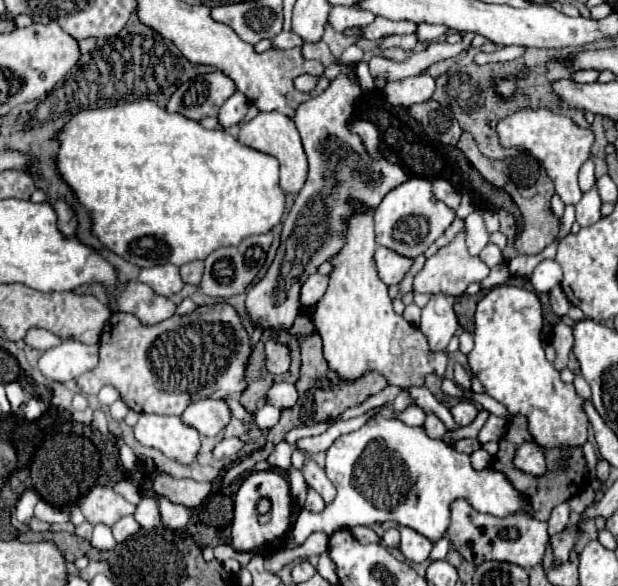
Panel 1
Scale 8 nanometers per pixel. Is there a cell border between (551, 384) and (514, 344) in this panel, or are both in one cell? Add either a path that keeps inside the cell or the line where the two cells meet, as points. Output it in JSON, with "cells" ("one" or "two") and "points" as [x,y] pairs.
{"cells":"one","points":[[531,364]]}

